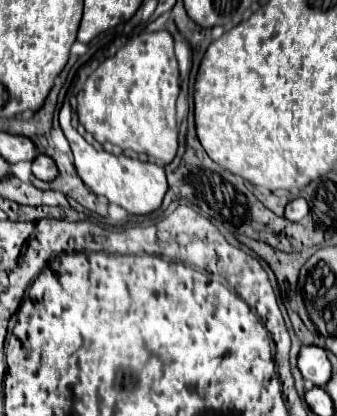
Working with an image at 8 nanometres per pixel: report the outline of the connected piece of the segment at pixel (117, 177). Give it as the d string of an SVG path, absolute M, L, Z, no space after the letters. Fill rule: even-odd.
M63 103L61 107L61 129L71 145L73 157L75 157L75 169L79 173L79 177L83 179L83 183L95 193L105 197L109 203L121 205L123 209L127 209L133 215L147 215L155 209L159 209L163 195L167 191L167 179L165 179L165 171L161 165L157 163L143 163L139 159L131 159L125 155L111 155L107 151L97 151L91 143L87 143L77 129L71 127L71 107L69 103Z

